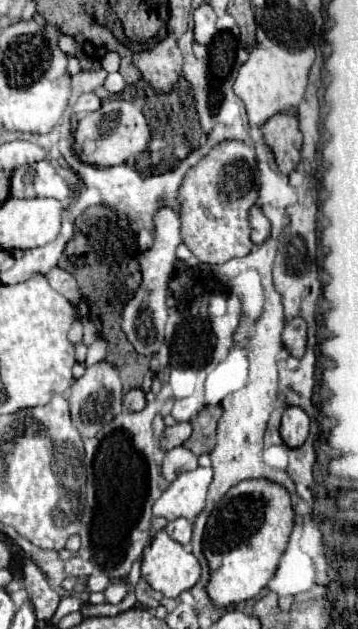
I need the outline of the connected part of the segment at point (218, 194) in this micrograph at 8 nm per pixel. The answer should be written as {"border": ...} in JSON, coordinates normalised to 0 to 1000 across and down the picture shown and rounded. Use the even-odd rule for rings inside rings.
{"border":[[[617,226],[606,229],[550,264],[539,264],[500,302],[500,321],[506,321],[506,378],[517,391],[539,401],[539,407],[567,420],[623,420],[662,407],[690,407],[707,394],[707,385],[696,378],[696,353],[690,337],[718,318],[723,293],[718,293],[718,258],[712,242],[679,226]]]}

